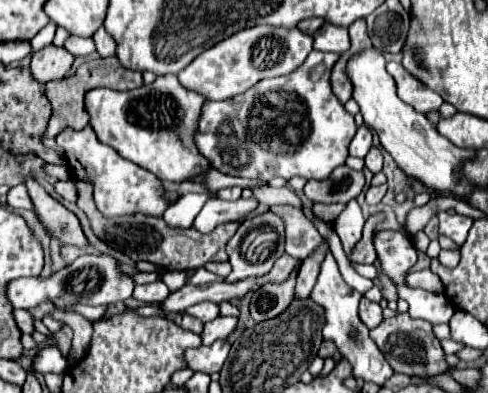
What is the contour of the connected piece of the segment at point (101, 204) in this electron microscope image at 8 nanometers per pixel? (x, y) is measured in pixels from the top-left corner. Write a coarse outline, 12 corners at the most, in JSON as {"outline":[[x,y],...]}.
{"outline":[[91,126],[55,136],[105,218],[163,216],[157,176],[101,144]]}

